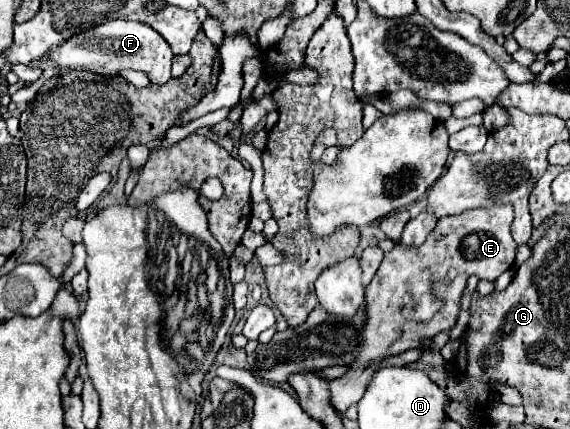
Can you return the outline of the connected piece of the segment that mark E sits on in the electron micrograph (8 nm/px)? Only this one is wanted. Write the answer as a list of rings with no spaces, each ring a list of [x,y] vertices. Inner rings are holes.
[[[493,205],[489,209],[471,209],[457,217],[443,217],[437,221],[435,229],[429,233],[427,241],[421,247],[401,247],[395,245],[389,253],[385,253],[379,271],[375,273],[373,281],[365,289],[367,301],[367,325],[363,329],[363,347],[359,351],[357,361],[345,377],[329,381],[331,405],[335,411],[345,413],[351,405],[355,405],[373,377],[377,365],[365,363],[379,363],[385,357],[403,353],[407,349],[417,347],[417,341],[427,337],[435,337],[439,331],[453,329],[457,311],[459,311],[459,297],[467,285],[469,275],[477,275],[479,279],[497,279],[503,271],[507,271],[515,261],[517,243],[511,237],[511,221],[513,221],[513,207],[511,205]],[[419,271],[431,273],[433,295],[441,297],[441,309],[429,321],[413,321],[413,297],[407,291],[407,279]]]

